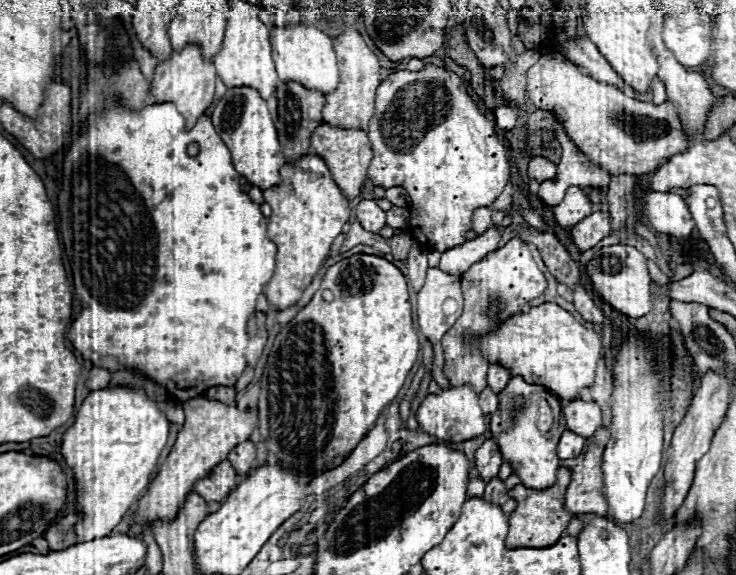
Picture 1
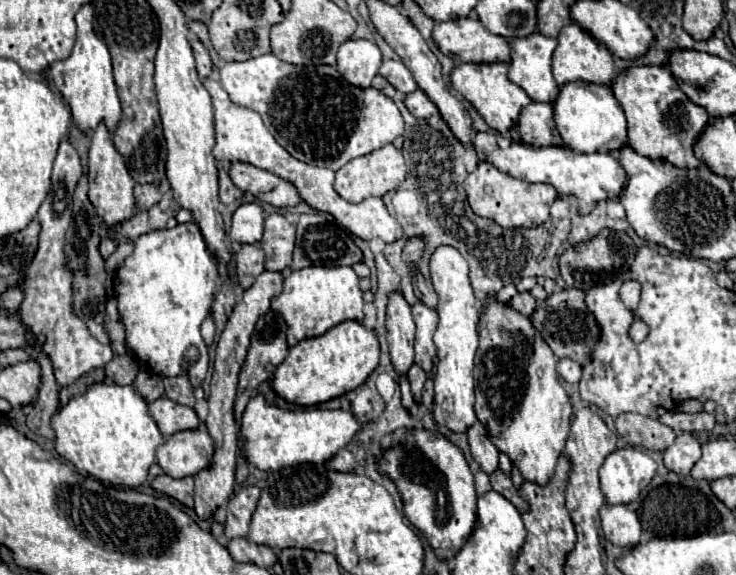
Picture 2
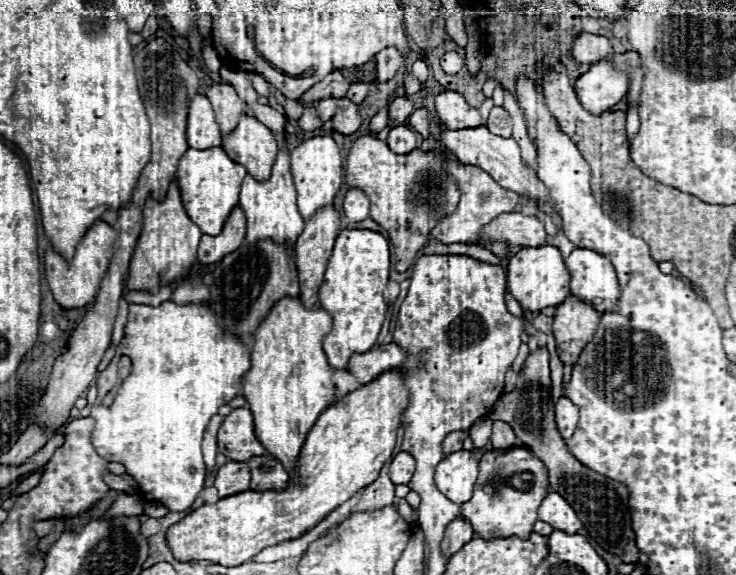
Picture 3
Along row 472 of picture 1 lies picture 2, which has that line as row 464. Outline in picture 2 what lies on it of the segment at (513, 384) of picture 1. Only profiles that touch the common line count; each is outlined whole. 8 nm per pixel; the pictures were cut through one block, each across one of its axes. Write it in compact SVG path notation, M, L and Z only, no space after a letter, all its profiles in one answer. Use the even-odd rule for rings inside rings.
M486 296L478 320L480 346L474 360L474 380L476 380L476 416L488 428L494 446L504 452L514 466L520 468L524 480L536 484L546 484L554 474L558 456L564 450L566 438L570 434L572 404L566 390L556 374L556 356L546 346L544 338L532 326L530 318L512 306L500 302L496 296Z

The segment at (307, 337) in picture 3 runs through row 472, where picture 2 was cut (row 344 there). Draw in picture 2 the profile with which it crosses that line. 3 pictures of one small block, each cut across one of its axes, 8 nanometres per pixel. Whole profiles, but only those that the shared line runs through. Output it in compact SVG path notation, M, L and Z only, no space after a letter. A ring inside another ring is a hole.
M308 266L294 270L284 280L284 292L274 298L272 310L280 312L288 324L288 346L306 338L322 336L332 326L344 320L364 320L364 300L358 286L358 276L350 266Z

